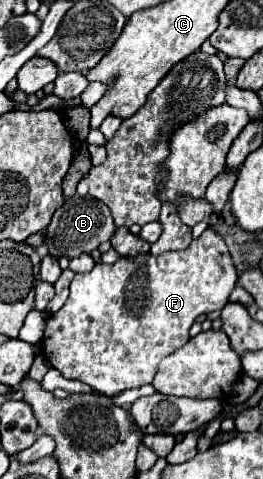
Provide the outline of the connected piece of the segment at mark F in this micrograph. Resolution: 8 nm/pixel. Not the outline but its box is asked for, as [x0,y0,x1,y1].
[42,228,236,396]

